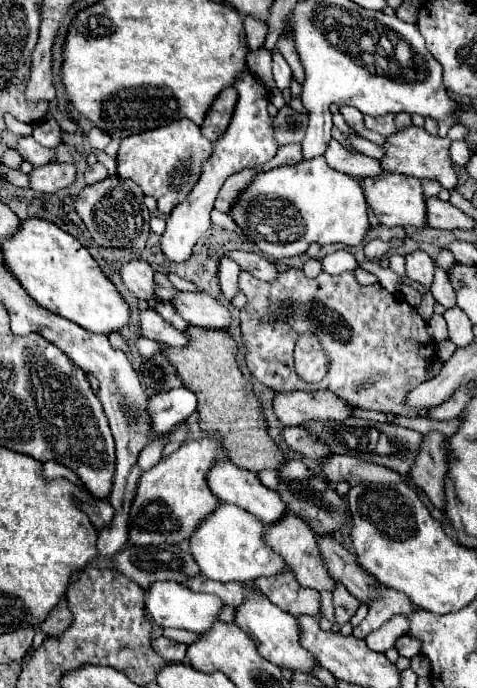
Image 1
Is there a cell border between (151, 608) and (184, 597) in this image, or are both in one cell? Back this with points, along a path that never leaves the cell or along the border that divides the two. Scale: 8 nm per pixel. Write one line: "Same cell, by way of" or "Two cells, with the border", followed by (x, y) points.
Same cell, by way of (175, 603)

